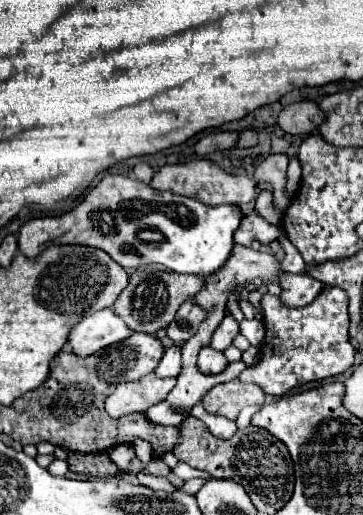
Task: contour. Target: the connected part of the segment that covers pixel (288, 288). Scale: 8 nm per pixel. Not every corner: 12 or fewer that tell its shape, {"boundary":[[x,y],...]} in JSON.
{"boundary":[[282,275],[286,307],[312,303],[324,285],[310,275]]}

